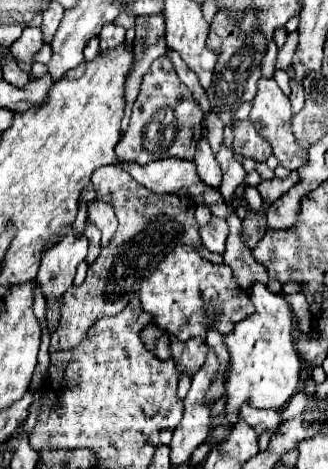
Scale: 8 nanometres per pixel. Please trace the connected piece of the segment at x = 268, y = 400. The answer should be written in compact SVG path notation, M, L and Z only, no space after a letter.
M255 283L249 297L255 305L255 313L239 321L239 325L223 337L231 365L225 399L227 427L233 427L239 421L239 409L243 403L257 409L281 409L293 397L299 383L301 359L295 353L293 313L289 303L283 295L273 295L263 283Z

